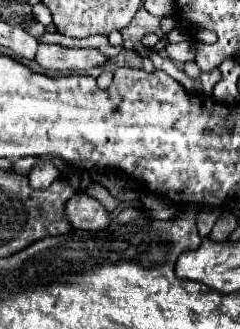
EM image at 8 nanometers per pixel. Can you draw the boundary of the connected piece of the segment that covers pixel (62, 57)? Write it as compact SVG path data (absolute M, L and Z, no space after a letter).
M38 44L34 60L46 70L86 70L106 62L98 50L72 50L58 44Z

